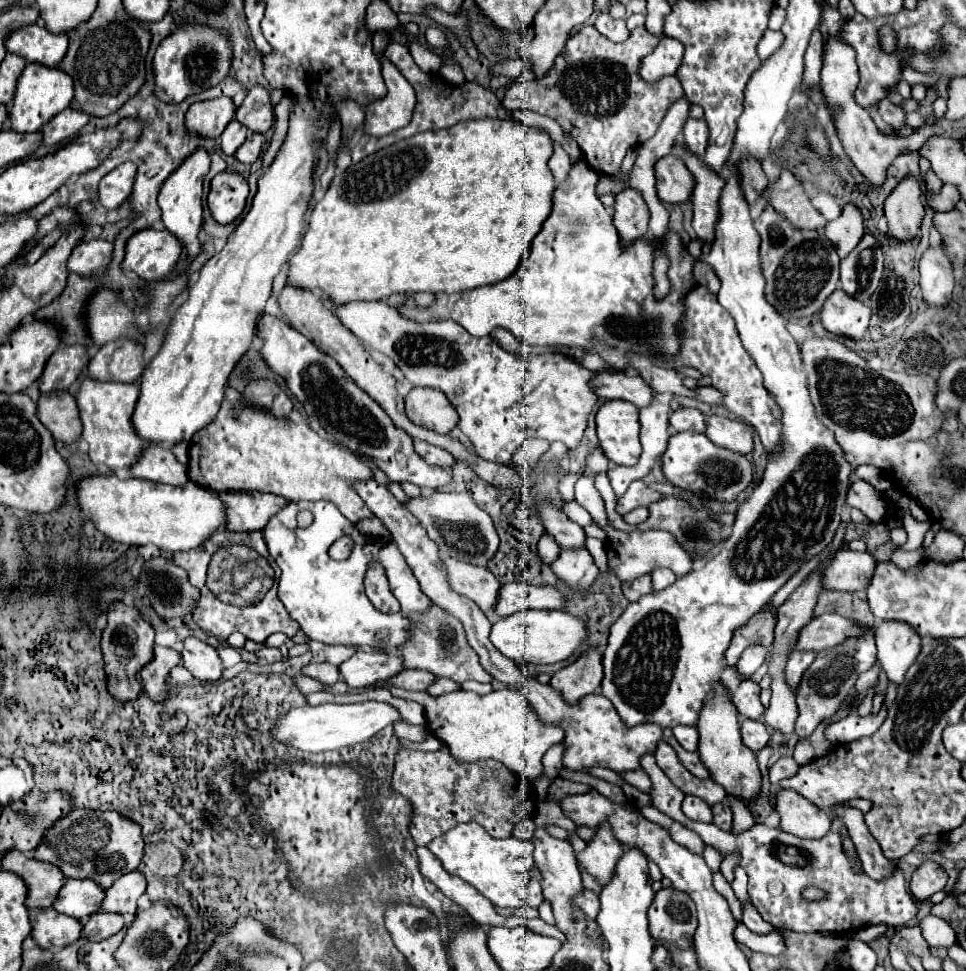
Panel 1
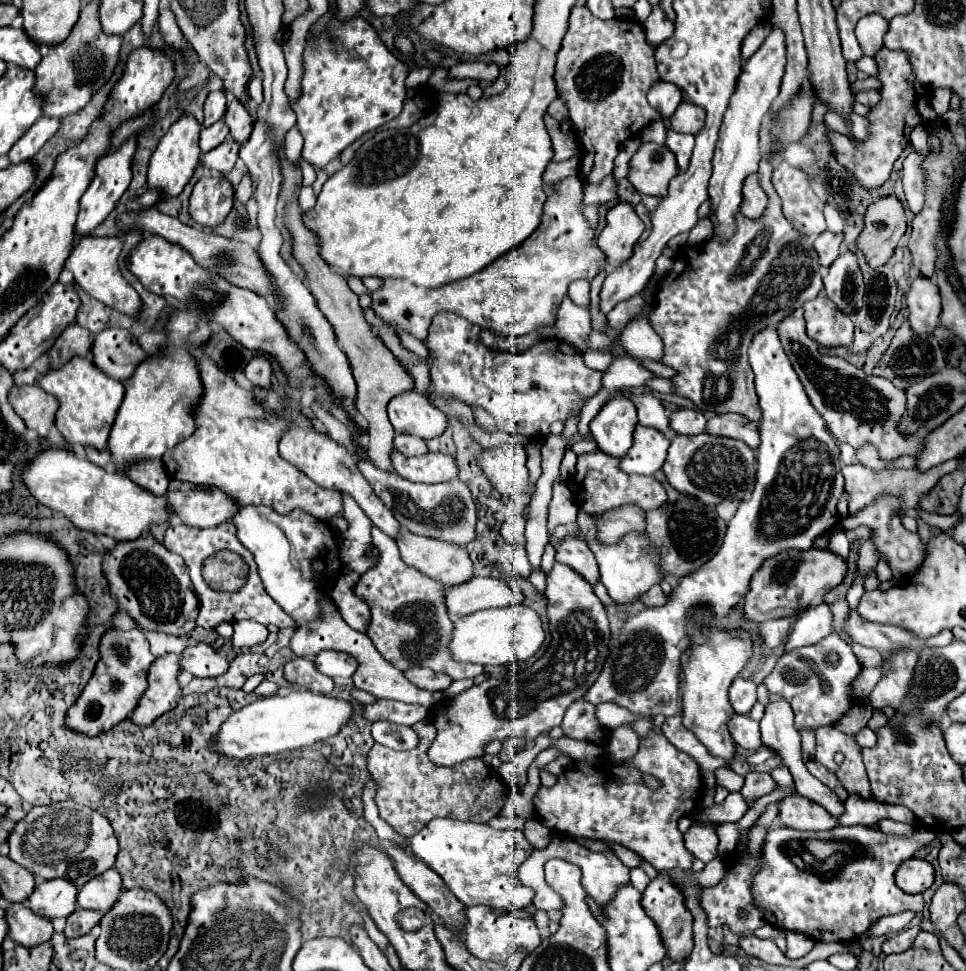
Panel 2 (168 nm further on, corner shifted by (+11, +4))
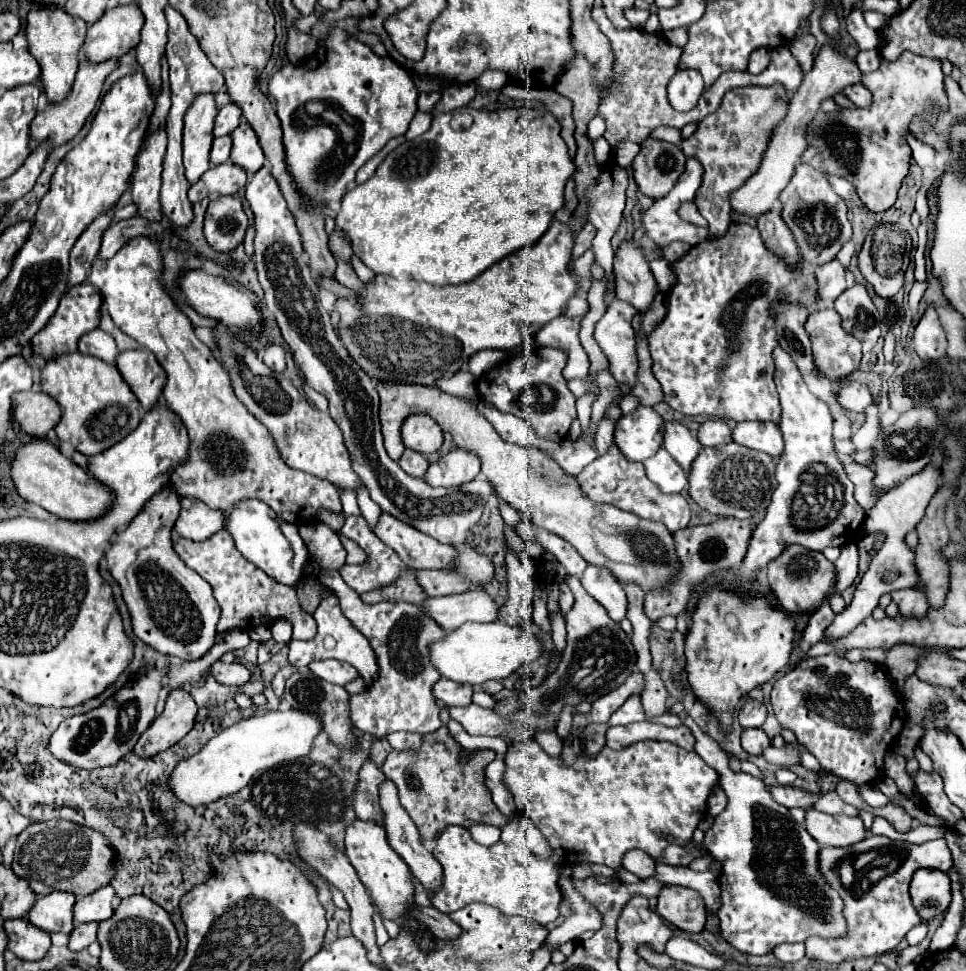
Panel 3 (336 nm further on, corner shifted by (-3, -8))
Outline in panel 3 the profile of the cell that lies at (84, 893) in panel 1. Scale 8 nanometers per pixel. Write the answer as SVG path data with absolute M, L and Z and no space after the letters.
M52 892L36 900L36 904L28 912L28 920L32 926L44 932L72 932L72 906L76 902L74 894Z

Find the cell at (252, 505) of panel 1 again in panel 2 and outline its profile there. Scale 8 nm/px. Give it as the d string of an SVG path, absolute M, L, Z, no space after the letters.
M172 478L166 498L174 510L176 520L196 528L212 528L230 522L238 514L240 504L234 496L218 488L200 488Z

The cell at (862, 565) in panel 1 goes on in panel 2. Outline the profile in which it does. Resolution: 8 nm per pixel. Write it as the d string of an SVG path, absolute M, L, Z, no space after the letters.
M804 550L804 552L780 552L752 576L750 592L744 600L744 622L764 622L778 620L786 616L796 616L808 608L820 606L824 594L836 588L846 578L846 560L830 550Z

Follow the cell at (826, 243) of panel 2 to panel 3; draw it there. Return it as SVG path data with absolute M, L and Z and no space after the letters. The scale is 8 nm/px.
M838 260L822 264L818 270L814 270L814 278L818 282L820 300L836 300L846 290L844 268L840 266Z

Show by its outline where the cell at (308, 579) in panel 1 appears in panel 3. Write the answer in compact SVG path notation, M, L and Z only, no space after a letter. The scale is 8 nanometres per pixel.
M240 500L230 512L224 514L224 520L226 530L246 560L274 576L274 580L288 586L294 586L302 578L304 564L310 560L310 554L304 540L298 536L298 528L294 524L286 524L274 516L268 516L266 504L262 500Z

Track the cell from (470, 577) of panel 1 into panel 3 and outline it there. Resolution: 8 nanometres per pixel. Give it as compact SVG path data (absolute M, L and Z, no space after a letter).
M382 512L378 524L372 530L402 558L404 564L414 570L448 568L452 558L456 556L456 550L452 546L440 544L432 536L418 532L410 524L404 524L386 512Z

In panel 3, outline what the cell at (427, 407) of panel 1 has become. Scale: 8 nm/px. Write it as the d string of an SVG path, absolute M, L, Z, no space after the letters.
M412 414L404 420L402 440L404 440L404 446L414 452L432 454L432 452L440 450L442 440L444 440L444 432L430 416Z

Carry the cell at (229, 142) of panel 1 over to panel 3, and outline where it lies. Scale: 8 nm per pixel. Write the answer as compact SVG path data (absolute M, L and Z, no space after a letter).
M230 136L214 138L214 142L212 142L212 152L210 152L210 162L212 162L212 164L228 162L228 160L230 160L230 144L232 144L232 138L230 138Z

